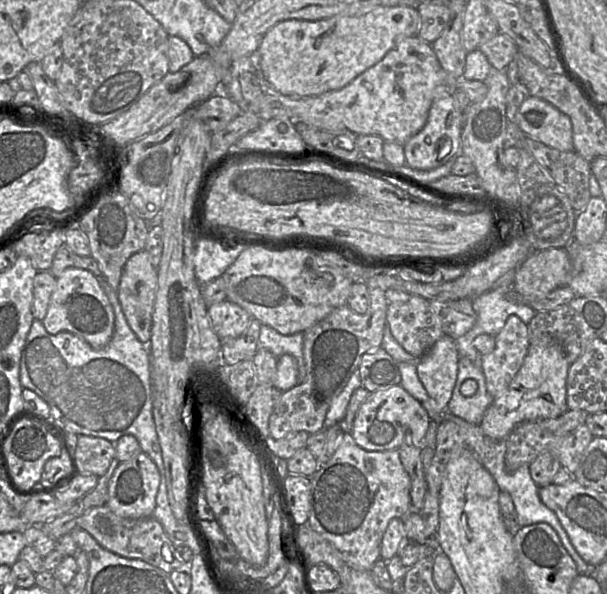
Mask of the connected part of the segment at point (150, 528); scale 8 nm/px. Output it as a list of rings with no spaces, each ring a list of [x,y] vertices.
[[[106,505],[87,511],[76,525],[87,531],[103,548],[125,558],[139,559],[170,574],[173,571],[189,573],[191,561],[185,562],[177,552],[163,526],[154,518],[129,519],[116,515]]]

